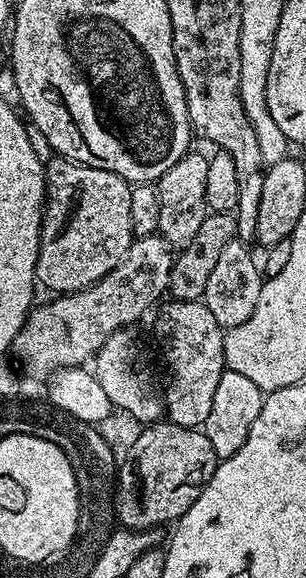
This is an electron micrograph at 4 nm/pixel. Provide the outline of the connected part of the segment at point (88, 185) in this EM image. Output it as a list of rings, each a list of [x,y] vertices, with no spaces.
[[[51,156],[46,166],[46,203],[42,210],[42,234],[34,272],[37,284],[51,289],[51,294],[65,295],[87,289],[92,283],[104,279],[124,259],[130,250],[130,242],[135,240],[132,231],[132,188],[131,182],[107,169],[97,169],[91,165],[80,165],[77,161],[67,161],[65,157]]]

